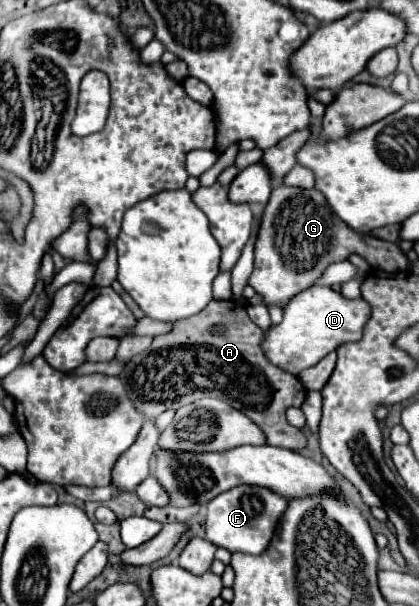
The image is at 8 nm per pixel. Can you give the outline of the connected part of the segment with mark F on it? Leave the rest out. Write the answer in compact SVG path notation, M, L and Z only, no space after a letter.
M239 485L229 489L207 505L207 541L211 541L215 547L227 549L229 553L259 555L263 549L267 549L271 537L275 535L275 525L279 523L287 505L287 499L281 499L263 487Z

